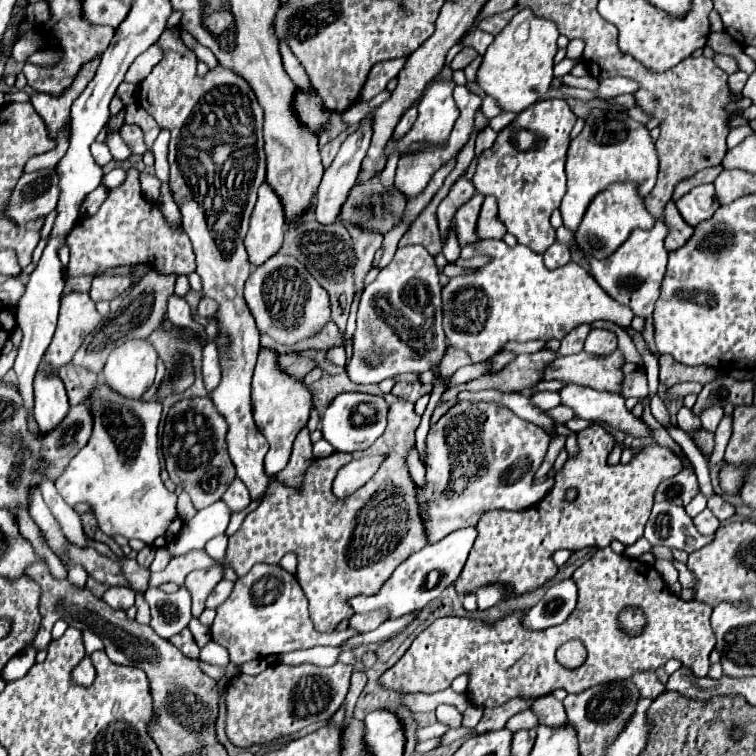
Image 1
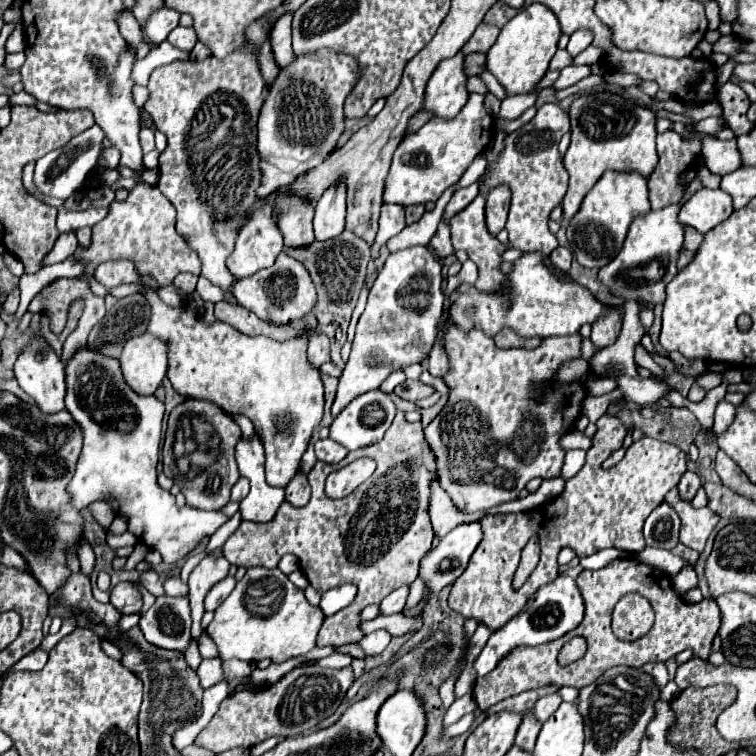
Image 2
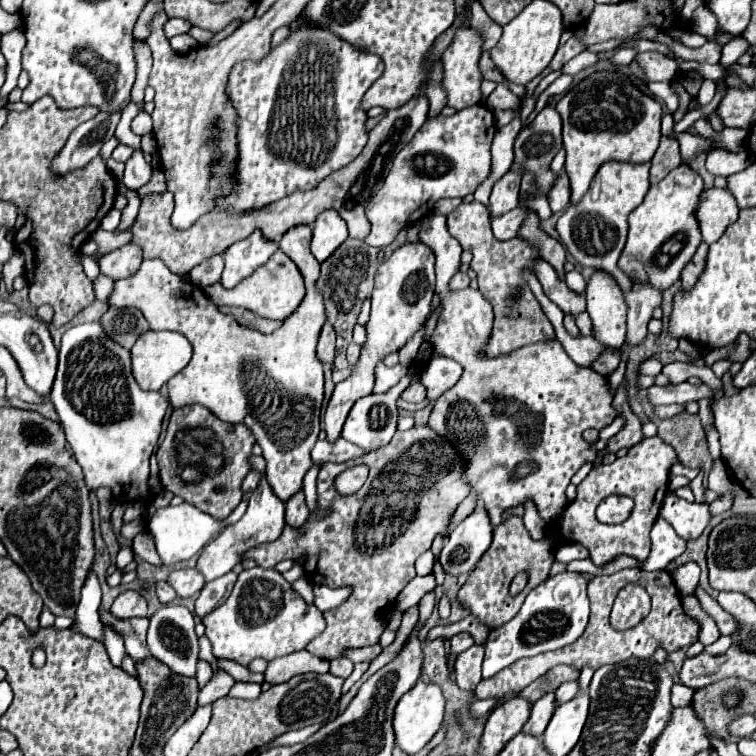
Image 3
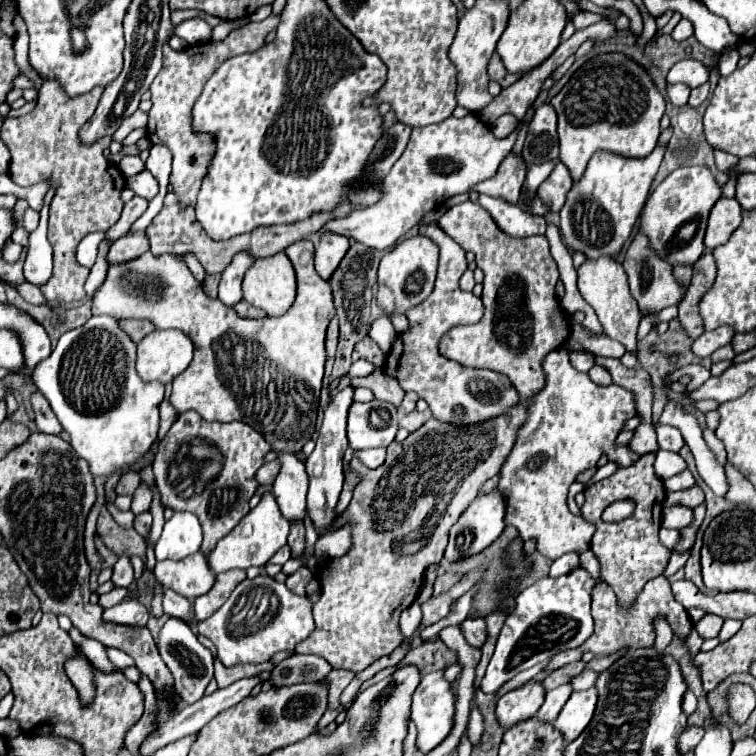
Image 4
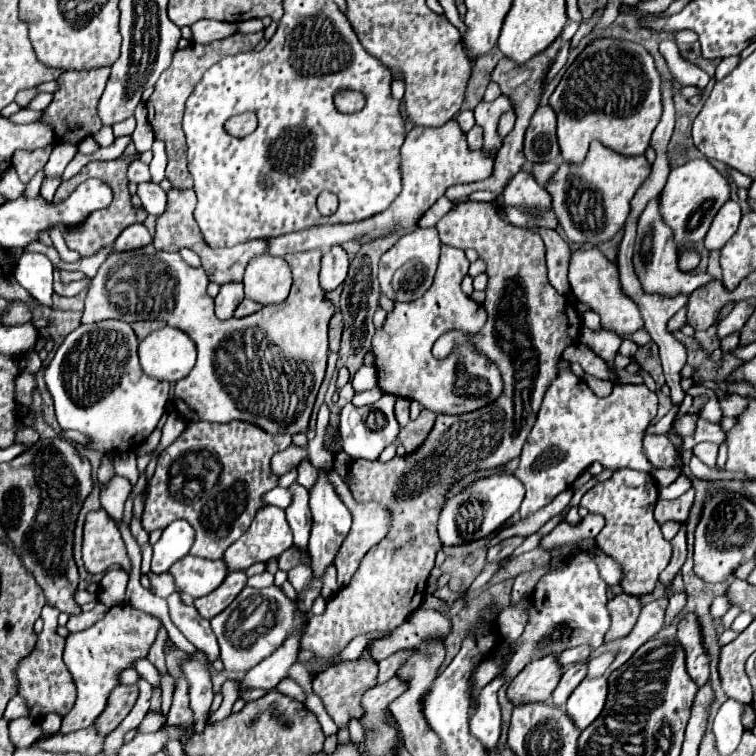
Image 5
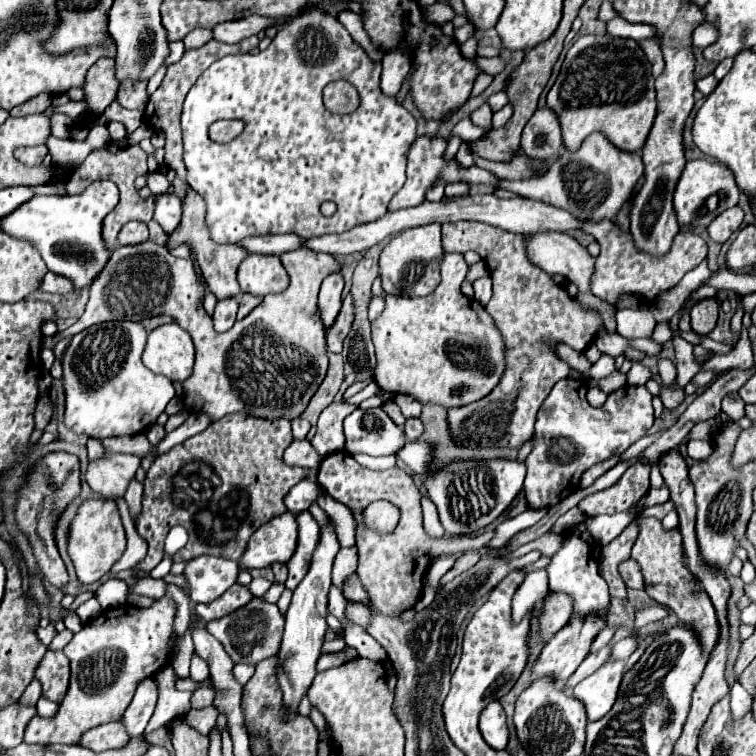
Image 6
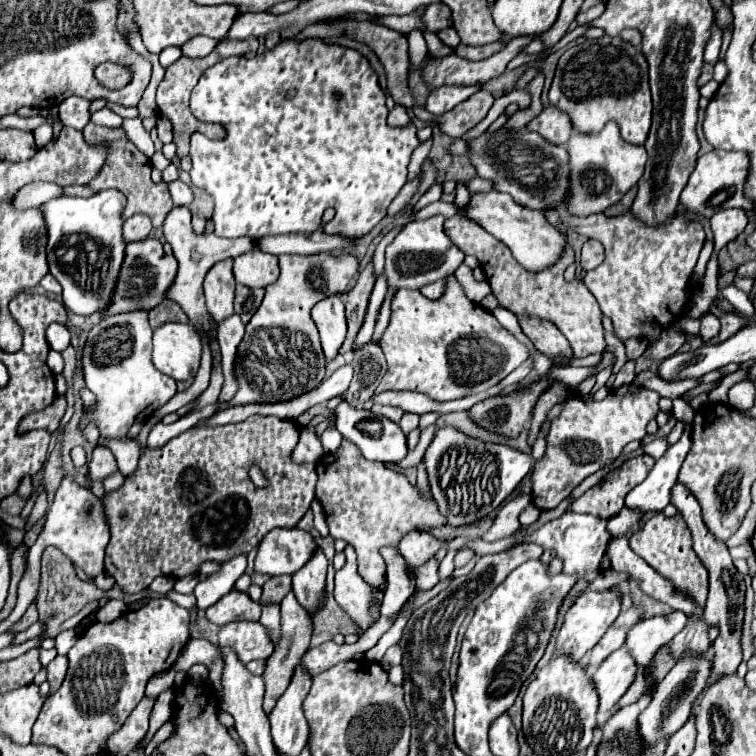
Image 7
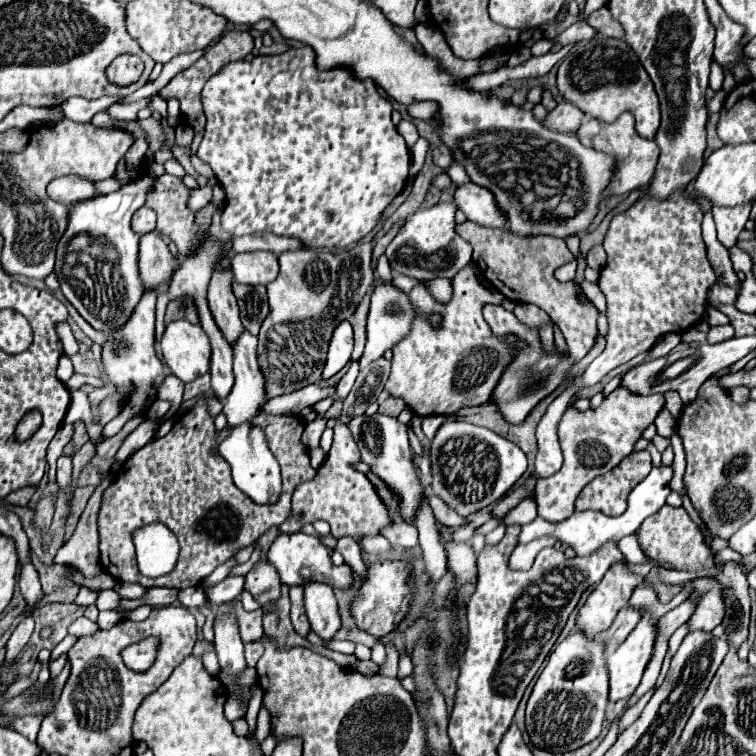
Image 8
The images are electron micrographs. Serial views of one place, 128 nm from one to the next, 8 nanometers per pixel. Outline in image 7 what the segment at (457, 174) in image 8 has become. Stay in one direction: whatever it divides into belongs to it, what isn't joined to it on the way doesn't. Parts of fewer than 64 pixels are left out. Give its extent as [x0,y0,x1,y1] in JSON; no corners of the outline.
[468,176,494,192]

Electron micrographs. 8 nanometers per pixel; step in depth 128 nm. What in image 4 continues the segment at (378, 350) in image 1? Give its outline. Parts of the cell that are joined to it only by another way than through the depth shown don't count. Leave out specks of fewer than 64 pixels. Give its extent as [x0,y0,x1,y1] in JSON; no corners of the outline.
[306,236,438,532]

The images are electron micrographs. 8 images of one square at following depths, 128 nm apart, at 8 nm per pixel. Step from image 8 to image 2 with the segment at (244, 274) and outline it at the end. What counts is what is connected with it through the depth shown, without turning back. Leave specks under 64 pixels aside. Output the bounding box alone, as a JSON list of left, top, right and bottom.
[196,252,318,324]

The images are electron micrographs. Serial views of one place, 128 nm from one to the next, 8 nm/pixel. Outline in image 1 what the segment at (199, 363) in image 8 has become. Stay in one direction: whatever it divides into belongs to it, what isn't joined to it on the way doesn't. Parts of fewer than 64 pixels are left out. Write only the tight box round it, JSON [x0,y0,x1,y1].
[102,340,156,400]

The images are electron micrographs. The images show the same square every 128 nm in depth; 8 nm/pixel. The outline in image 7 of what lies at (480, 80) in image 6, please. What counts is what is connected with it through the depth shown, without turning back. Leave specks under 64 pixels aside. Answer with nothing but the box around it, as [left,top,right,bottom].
[407,138,432,180]

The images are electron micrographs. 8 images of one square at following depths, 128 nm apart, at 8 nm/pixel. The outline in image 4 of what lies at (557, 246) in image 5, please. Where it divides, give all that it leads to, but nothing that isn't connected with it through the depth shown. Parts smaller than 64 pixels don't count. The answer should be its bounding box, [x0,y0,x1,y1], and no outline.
[478,194,546,238]

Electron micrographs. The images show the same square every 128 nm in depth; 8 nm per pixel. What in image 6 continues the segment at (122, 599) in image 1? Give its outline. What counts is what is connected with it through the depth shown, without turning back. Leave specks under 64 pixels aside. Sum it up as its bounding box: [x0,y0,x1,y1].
[24,598,176,744]

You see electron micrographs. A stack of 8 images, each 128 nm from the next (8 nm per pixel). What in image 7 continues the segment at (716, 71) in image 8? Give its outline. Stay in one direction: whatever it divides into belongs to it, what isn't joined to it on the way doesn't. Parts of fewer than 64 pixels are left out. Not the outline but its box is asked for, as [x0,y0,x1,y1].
[704,20,722,64]

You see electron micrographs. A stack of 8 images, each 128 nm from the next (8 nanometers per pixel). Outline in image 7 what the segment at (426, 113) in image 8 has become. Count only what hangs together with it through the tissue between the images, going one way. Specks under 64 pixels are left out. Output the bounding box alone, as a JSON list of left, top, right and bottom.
[426,86,482,116]

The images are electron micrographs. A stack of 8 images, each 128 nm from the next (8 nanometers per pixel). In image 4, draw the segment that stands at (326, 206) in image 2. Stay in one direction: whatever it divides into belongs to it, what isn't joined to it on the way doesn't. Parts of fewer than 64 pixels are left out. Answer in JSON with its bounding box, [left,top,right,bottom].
[314,232,350,280]

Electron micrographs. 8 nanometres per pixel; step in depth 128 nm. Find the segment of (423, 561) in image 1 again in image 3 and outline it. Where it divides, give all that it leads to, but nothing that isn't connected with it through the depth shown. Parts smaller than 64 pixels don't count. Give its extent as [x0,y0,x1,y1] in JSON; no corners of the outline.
[314,508,492,612]

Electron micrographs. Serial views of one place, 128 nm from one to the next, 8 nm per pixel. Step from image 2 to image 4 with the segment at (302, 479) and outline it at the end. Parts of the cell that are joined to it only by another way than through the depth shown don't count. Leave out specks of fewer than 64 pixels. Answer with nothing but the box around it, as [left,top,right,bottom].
[288,520,304,556]

